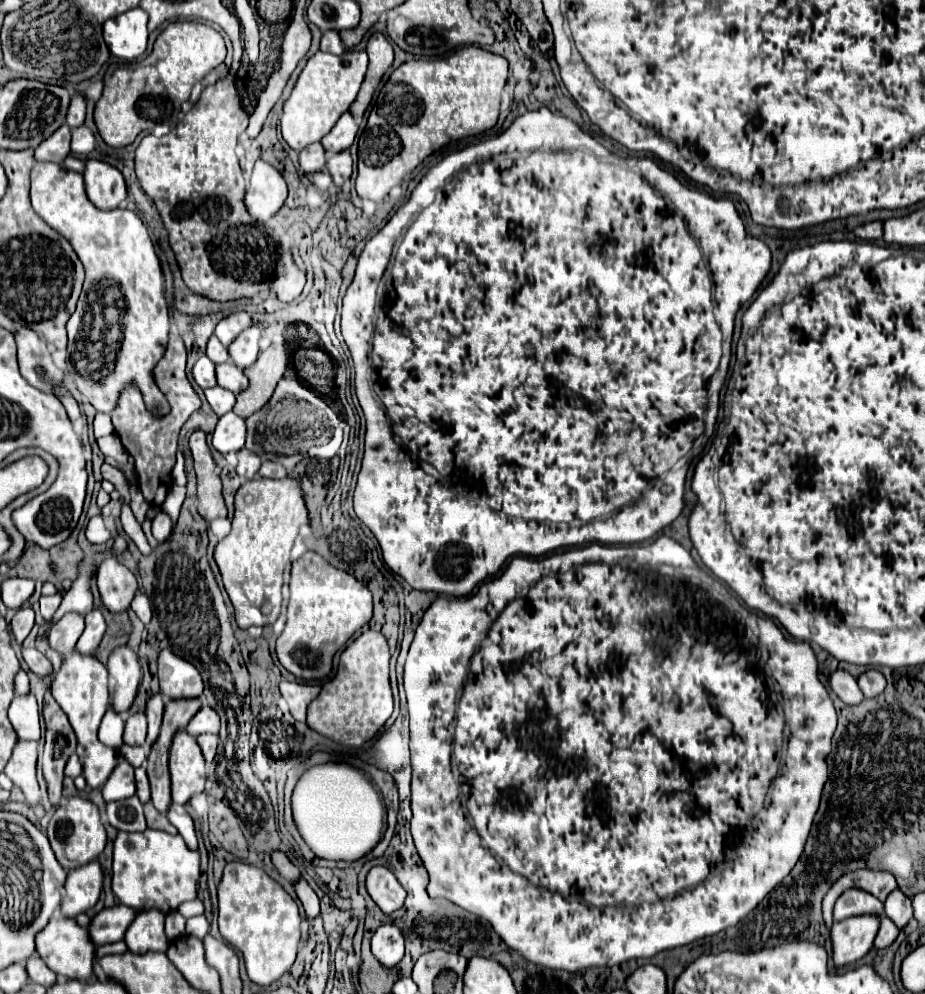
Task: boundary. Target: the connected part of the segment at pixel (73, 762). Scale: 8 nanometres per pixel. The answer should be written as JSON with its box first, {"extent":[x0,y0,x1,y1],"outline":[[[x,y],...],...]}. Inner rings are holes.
{"extent":[64,754,82,778],"outline":[[[72,754],[72,756],[68,758],[66,768],[64,768],[64,774],[66,774],[66,776],[70,776],[70,778],[76,778],[76,776],[80,776],[80,774],[82,774],[82,764],[80,764],[80,760],[78,760],[78,756],[76,756],[76,754]]]}

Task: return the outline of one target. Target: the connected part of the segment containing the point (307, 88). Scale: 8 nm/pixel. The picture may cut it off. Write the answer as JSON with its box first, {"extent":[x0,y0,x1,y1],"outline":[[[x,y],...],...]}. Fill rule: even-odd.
{"extent":[280,50,368,152],"outline":[[[346,50],[342,56],[316,52],[312,58],[308,58],[304,70],[294,84],[290,98],[284,102],[284,112],[280,120],[282,136],[292,150],[300,152],[308,144],[322,140],[330,132],[332,124],[336,124],[336,120],[354,102],[366,74],[366,66],[368,56],[366,52],[358,50]]]}

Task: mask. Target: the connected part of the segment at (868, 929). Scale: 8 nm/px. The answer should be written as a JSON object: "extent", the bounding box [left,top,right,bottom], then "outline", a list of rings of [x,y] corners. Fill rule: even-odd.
{"extent":[830,916,880,968],"outline":[[[856,916],[842,922],[834,922],[830,932],[834,966],[842,968],[864,958],[872,948],[878,928],[880,918],[876,916]]]}

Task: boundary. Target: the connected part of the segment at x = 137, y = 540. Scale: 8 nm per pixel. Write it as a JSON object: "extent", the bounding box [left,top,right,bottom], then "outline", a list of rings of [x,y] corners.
{"extent":[120,504,152,556],"outline":[[[122,504],[122,516],[120,518],[122,518],[124,532],[130,536],[130,540],[136,544],[136,548],[142,552],[142,556],[148,556],[152,552],[152,548],[150,548],[150,544],[148,544],[148,540],[146,540],[146,536],[142,532],[142,528],[140,528],[140,524],[136,522],[130,506]]]}

